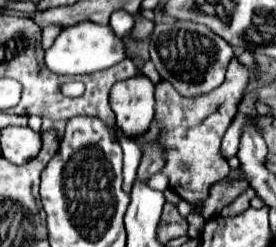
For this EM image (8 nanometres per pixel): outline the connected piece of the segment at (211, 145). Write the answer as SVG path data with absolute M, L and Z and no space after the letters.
M237 57L231 59L227 77L221 87L215 91L201 95L197 99L187 99L181 97L169 81L159 81L155 85L155 99L157 99L157 111L151 121L151 127L147 129L145 135L139 139L133 139L139 147L143 143L159 143L163 147L163 169L161 173L169 177L169 187L187 203L199 205L205 197L209 187L223 179L227 175L229 165L223 159L219 147L221 147L221 137L231 125L233 117L237 115L237 107L245 95L249 83L249 71L243 63L239 63Z

